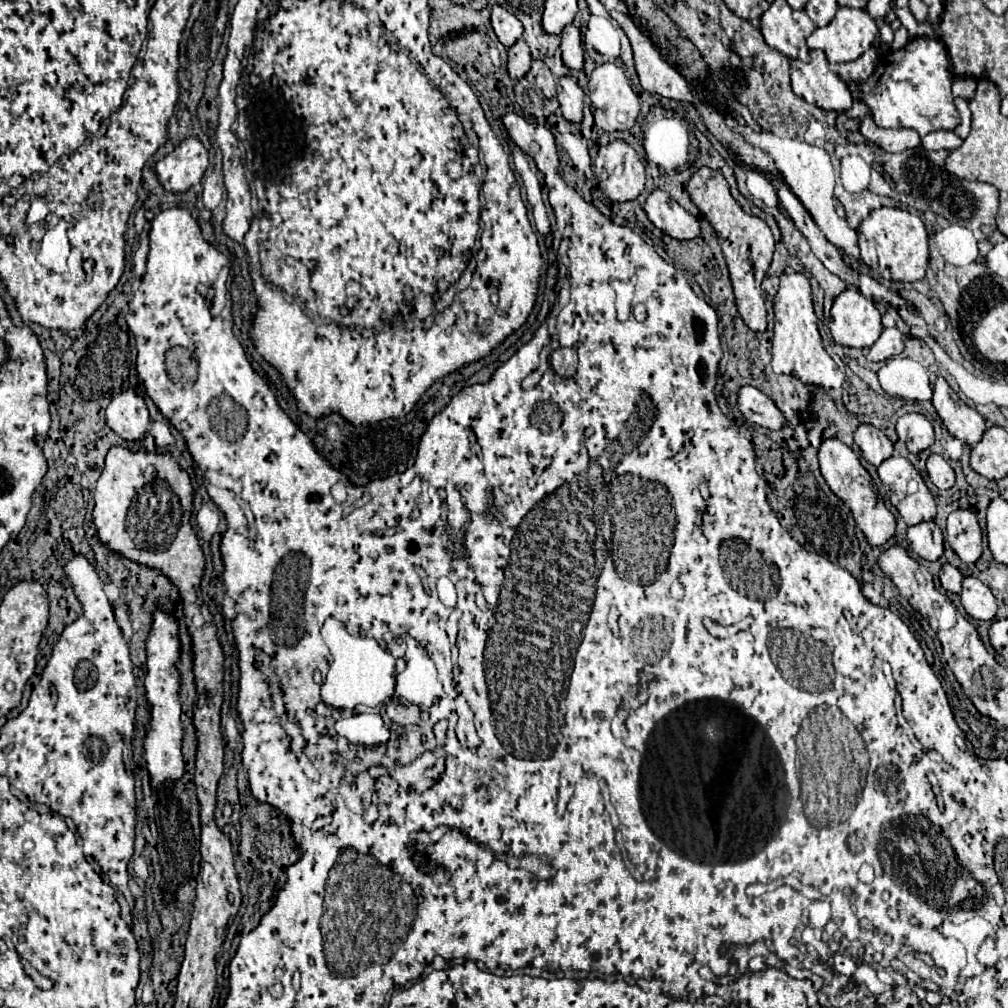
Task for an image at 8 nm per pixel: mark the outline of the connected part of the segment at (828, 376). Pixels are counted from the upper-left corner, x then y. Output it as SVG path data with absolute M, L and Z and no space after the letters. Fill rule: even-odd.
M783 274L779 290L774 296L773 308L775 323L773 328L773 372L775 374L791 374L799 378L803 384L815 384L821 388L841 388L845 374L839 370L839 366L831 360L831 356L825 352L819 328L817 328L817 316L815 316L811 286L805 274Z

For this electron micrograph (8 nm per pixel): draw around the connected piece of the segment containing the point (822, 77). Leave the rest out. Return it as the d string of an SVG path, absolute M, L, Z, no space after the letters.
M811 50L807 64L791 64L791 88L797 96L823 110L849 110L853 104L847 84L827 62L821 50Z

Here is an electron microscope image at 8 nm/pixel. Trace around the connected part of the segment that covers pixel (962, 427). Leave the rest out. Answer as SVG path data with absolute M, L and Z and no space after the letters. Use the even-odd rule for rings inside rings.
M937 376L935 380L931 402L951 436L969 446L975 446L983 438L983 432L987 430L983 416L967 406L943 376Z

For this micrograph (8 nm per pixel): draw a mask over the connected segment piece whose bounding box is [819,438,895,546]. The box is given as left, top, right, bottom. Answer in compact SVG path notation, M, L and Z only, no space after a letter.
M829 438L819 448L819 464L821 474L835 496L839 496L853 512L853 518L857 526L863 530L867 542L871 546L883 546L893 534L895 534L895 516L885 508L885 502L879 494L879 488L873 484L869 472L859 462L857 454L843 444L839 438Z

